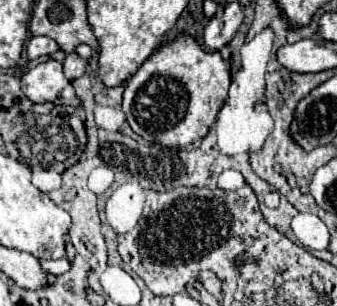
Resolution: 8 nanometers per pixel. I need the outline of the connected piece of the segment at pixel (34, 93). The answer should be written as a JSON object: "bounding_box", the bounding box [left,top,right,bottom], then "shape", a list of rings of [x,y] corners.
{"bounding_box":[22,60,68,104],"shape":[[[56,60],[40,62],[22,76],[22,90],[34,104],[54,102],[66,84],[68,80],[62,72],[62,62]]]}

